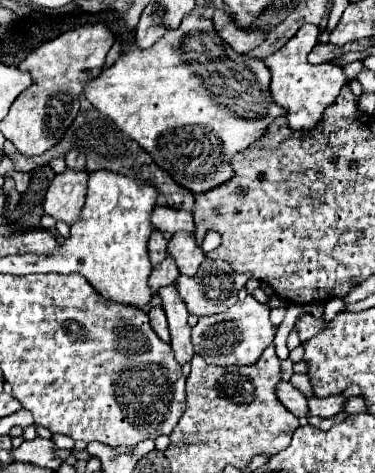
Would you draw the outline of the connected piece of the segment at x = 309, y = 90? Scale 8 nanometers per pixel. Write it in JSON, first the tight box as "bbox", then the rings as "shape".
{"bbox":[265,24,347,130],"shape":[[[303,24],[297,34],[275,54],[265,58],[265,64],[271,70],[271,98],[275,104],[287,110],[289,128],[293,130],[309,130],[315,128],[323,110],[335,102],[343,84],[347,84],[341,66],[321,64],[313,66],[307,62],[307,54],[313,48],[313,40],[317,40],[319,28],[315,24]]]}

